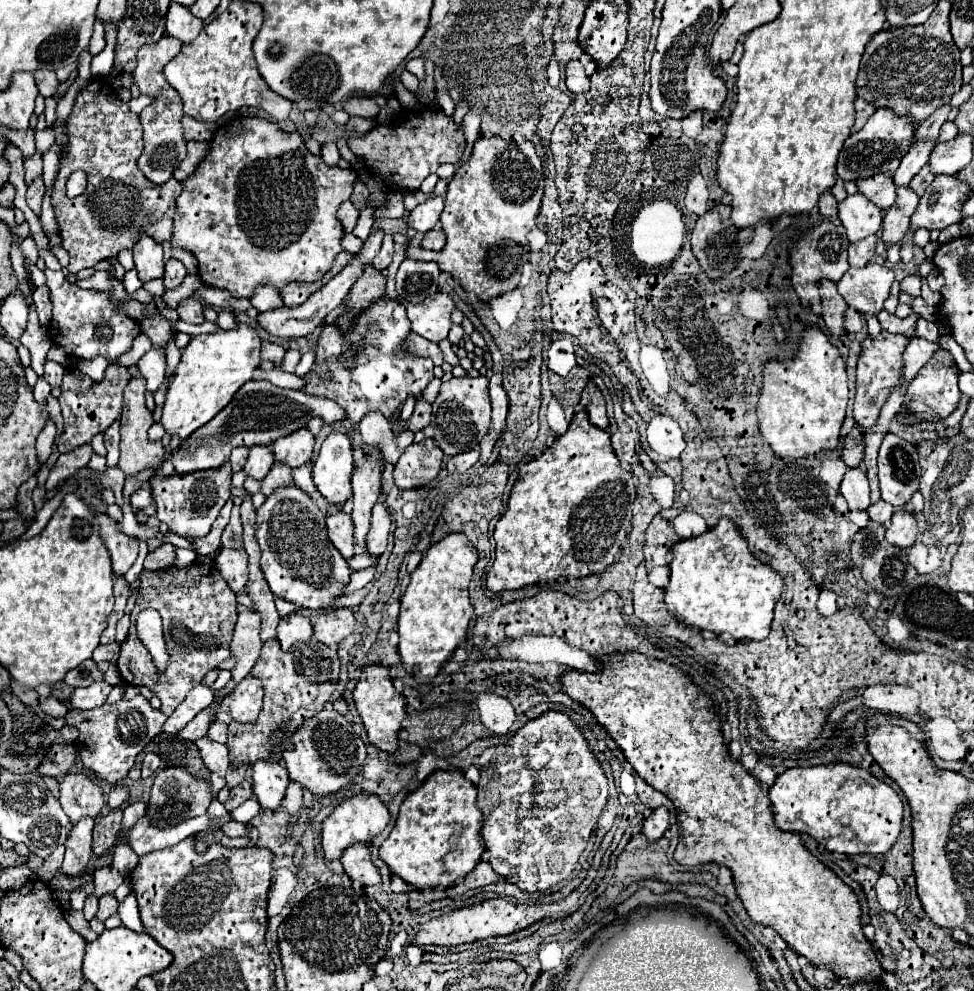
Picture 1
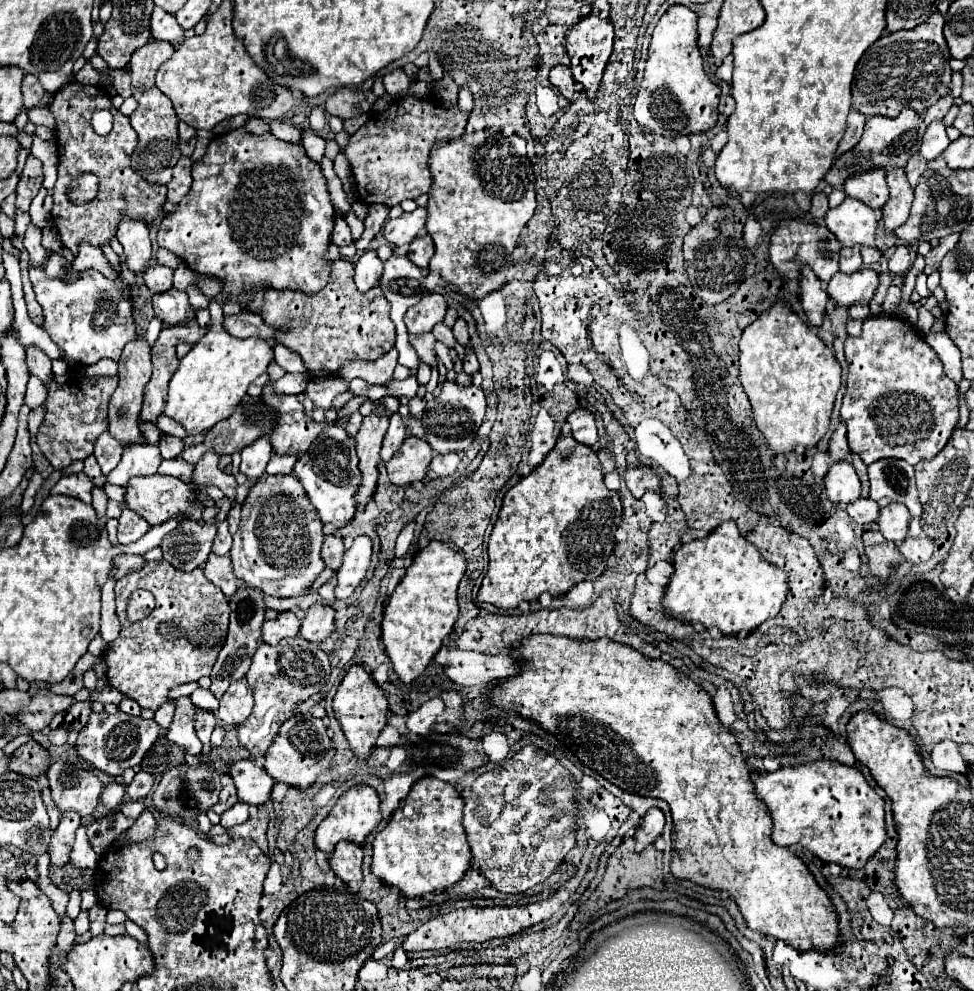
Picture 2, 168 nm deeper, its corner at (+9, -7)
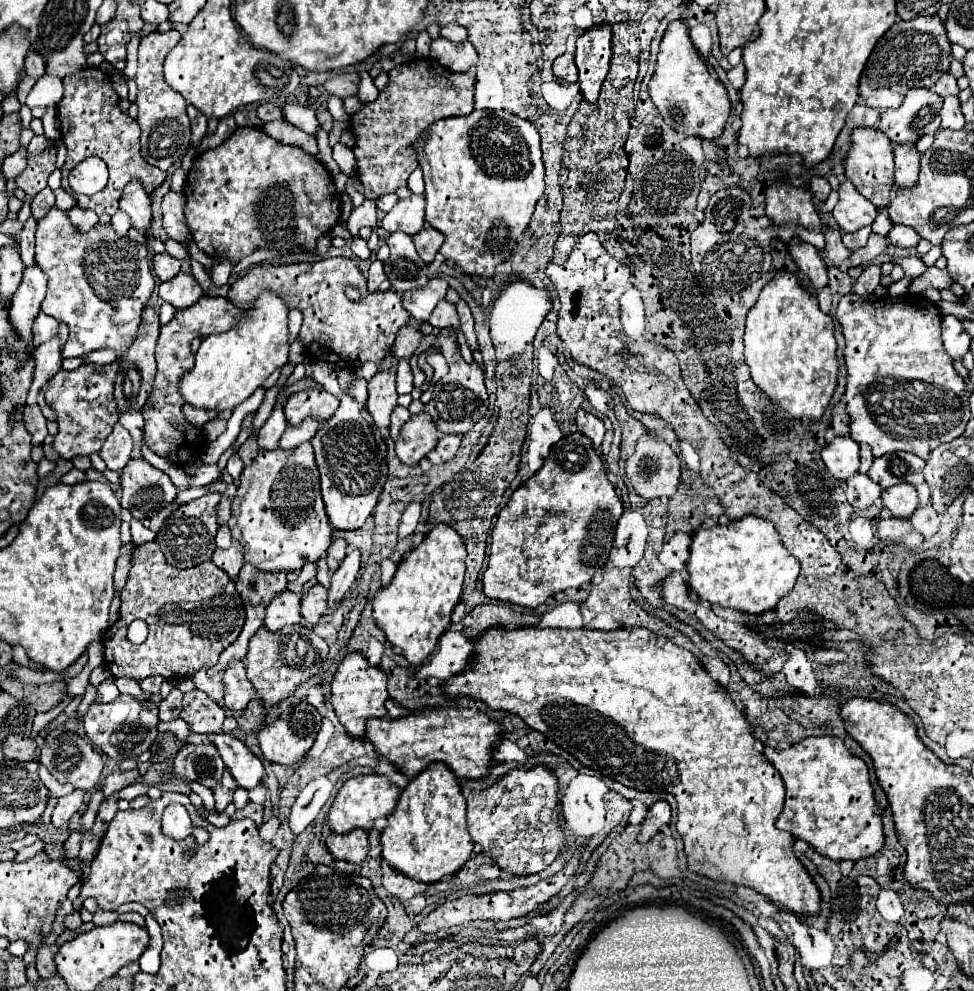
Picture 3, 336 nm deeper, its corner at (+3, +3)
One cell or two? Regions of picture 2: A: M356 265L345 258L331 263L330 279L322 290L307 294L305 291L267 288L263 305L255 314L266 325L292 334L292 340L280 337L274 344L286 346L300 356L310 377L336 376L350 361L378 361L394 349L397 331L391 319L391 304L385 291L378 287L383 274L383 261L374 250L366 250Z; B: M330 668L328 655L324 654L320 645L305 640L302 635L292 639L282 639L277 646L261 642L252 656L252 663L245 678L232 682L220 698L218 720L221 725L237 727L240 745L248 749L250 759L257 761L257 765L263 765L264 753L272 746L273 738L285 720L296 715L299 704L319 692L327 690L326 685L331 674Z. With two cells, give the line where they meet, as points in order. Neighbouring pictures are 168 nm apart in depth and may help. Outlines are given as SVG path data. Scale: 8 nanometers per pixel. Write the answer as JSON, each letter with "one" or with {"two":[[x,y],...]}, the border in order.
{"A":{"two":[[355,266],[354,282],[360,291],[365,292],[377,286]]},"B":{"two":[[245,676],[245,680],[252,691],[252,708],[249,715],[237,727]]}}

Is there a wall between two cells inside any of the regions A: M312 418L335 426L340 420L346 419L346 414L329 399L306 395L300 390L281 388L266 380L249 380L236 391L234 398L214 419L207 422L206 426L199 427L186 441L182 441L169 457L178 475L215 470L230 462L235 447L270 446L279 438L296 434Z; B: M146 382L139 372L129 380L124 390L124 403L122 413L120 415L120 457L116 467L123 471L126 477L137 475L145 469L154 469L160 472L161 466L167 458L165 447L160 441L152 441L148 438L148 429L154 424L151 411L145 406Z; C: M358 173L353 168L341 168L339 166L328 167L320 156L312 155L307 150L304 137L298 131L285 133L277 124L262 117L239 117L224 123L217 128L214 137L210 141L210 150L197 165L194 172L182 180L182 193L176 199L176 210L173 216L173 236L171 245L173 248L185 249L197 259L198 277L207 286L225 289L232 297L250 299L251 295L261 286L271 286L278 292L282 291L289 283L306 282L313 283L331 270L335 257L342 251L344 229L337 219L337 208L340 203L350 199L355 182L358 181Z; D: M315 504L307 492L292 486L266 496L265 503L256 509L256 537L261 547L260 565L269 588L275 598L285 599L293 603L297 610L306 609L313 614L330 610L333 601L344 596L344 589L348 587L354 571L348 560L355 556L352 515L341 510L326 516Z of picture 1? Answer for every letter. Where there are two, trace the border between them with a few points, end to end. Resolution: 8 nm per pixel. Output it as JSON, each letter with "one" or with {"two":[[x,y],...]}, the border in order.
{"A":"one","B":"one","C":"one","D":{"two":[[326,516],[324,523],[328,538],[347,560]]}}

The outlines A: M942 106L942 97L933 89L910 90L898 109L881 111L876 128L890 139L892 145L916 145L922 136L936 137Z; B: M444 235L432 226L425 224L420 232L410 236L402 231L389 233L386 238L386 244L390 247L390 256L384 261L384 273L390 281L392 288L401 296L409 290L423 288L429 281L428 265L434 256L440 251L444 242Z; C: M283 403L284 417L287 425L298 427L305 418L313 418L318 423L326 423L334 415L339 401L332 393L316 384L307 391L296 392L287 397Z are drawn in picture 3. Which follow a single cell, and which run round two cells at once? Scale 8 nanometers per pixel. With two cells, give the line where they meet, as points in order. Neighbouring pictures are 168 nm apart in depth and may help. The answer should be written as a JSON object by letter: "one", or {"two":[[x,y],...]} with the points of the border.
{"A":"one","B":{"two":[[413,236],[412,241],[416,253],[427,265]]},"C":"one"}

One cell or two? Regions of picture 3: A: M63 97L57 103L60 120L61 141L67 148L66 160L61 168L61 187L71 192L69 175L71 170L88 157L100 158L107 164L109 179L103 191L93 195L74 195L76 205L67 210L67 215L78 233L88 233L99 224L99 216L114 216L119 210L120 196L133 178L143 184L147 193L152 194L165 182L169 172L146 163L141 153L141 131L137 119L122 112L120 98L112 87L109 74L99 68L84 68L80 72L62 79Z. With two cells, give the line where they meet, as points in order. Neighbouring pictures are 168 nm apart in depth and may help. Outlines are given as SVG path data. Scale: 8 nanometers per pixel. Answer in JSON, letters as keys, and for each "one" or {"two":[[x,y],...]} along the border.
{"A":{"two":[[75,206],[78,205],[84,209],[91,209],[98,217]]}}

